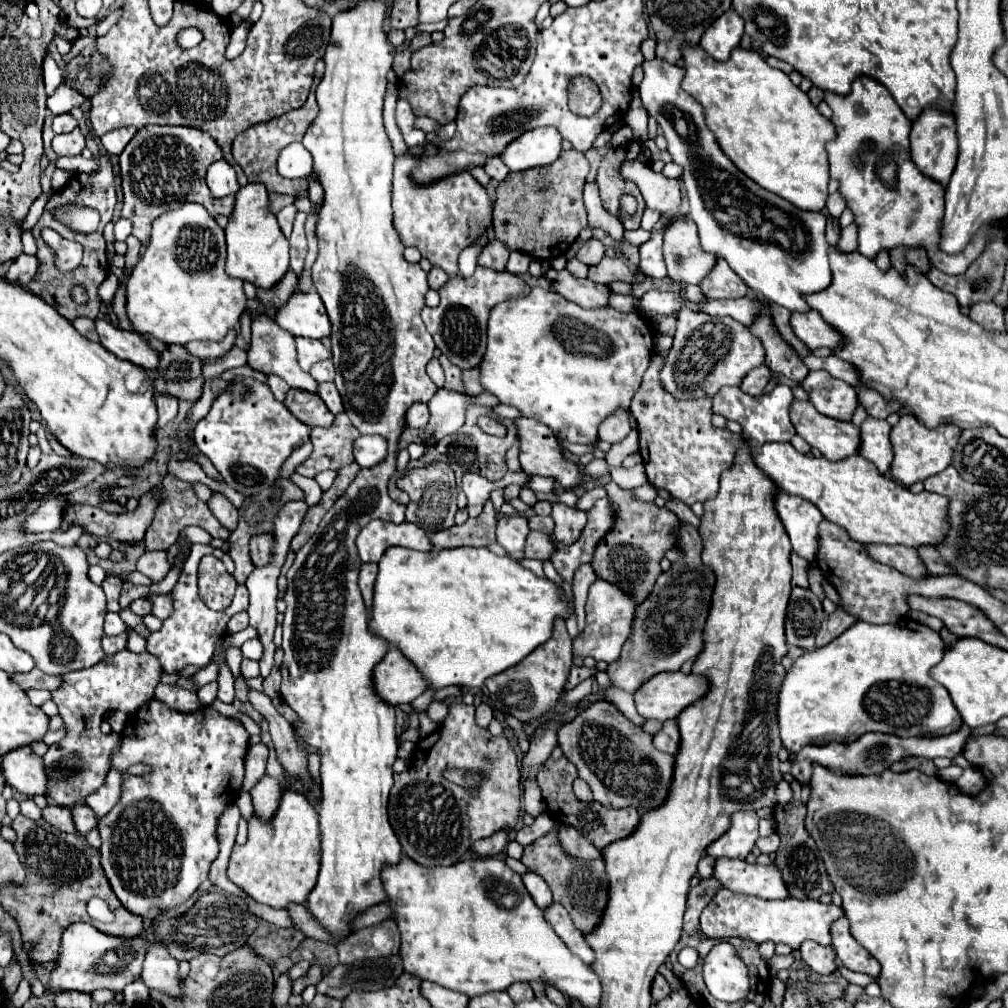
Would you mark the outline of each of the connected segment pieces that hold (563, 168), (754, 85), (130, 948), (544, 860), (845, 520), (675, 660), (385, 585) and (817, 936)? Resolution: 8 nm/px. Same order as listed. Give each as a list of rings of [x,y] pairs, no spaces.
[[[573,148],[563,150],[549,166],[509,172],[509,176],[497,186],[497,200],[493,204],[495,236],[503,240],[509,250],[525,252],[537,260],[565,254],[587,224],[587,208],[583,204],[587,174],[589,162],[585,154]]]
[[[685,46],[683,60],[687,70],[683,78],[683,90],[689,92],[703,106],[709,130],[713,130],[719,146],[735,162],[735,166],[759,186],[785,198],[801,210],[825,210],[829,196],[829,160],[825,144],[835,138],[835,126],[811,104],[807,94],[799,86],[795,86],[785,72],[771,68],[755,50],[735,48],[729,62],[717,62],[699,46]]]
[[[75,922],[63,932],[61,952],[55,962],[55,968],[49,974],[49,988],[53,992],[87,992],[109,988],[113,992],[121,992],[129,982],[141,976],[141,964],[145,954],[143,936],[137,938],[113,938],[99,932],[93,924]]]
[[[555,826],[545,836],[537,838],[533,844],[525,846],[521,862],[527,866],[527,870],[539,874],[547,882],[547,886],[553,892],[553,900],[561,902],[569,910],[573,924],[581,932],[587,932],[597,924],[597,918],[607,902],[605,866],[601,860],[579,860],[579,858],[567,856],[557,840],[557,830],[559,830],[559,826]]]
[[[767,442],[755,454],[757,468],[775,484],[793,496],[815,504],[823,518],[847,530],[847,534],[865,544],[903,544],[903,546],[935,546],[945,534],[945,496],[933,492],[913,494],[909,488],[893,482],[889,476],[879,474],[879,470],[865,462],[859,454],[847,456],[843,460],[827,460],[825,456],[803,456],[789,442]]]
[[[683,524],[679,548],[685,552],[685,562],[677,562],[669,572],[663,572],[657,578],[657,586],[653,594],[635,610],[631,634],[623,644],[621,656],[607,666],[607,676],[611,680],[611,688],[619,688],[635,694],[649,678],[659,672],[679,670],[685,660],[695,658],[701,648],[701,632],[709,612],[711,588],[713,588],[713,572],[703,566],[701,552],[703,540],[697,528]]]
[[[391,546],[385,550],[383,558],[379,560],[379,574],[375,580],[375,592],[373,592],[373,606],[371,606],[371,618],[369,618],[369,632],[395,644],[395,648],[401,650],[401,654],[423,674],[425,682],[429,684],[429,690],[425,690],[417,700],[411,702],[411,706],[415,710],[427,710],[427,706],[433,702],[433,696],[437,690],[445,688],[445,686],[465,686],[465,688],[481,688],[485,678],[495,676],[511,666],[515,666],[517,662],[521,662],[527,654],[531,654],[539,644],[547,642],[547,638],[551,636],[553,630],[553,620],[557,616],[567,618],[569,614],[569,598],[561,596],[555,588],[553,582],[545,580],[545,578],[537,578],[531,570],[525,570],[523,566],[519,566],[517,562],[513,562],[511,558],[505,556],[495,556],[493,552],[489,552],[487,548],[437,548],[437,550],[411,550],[411,548],[401,548],[401,546]]]
[[[719,888],[713,900],[705,906],[701,914],[701,932],[707,938],[745,938],[755,944],[761,942],[783,942],[793,950],[801,946],[803,940],[815,940],[823,946],[831,944],[829,926],[843,916],[843,910],[835,904],[821,904],[819,900],[761,900],[753,896],[737,896],[727,888]]]

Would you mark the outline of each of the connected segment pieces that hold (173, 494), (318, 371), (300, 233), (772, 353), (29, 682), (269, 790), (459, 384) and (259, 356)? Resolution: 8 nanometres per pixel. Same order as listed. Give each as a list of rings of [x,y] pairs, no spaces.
[[[167,474],[163,478],[163,498],[157,506],[157,512],[155,512],[155,518],[151,522],[151,526],[147,528],[145,532],[145,544],[147,544],[147,550],[167,550],[171,544],[175,544],[179,532],[185,528],[185,526],[201,526],[205,528],[213,538],[229,538],[229,530],[225,530],[219,520],[211,514],[211,510],[207,508],[205,502],[197,500],[191,492],[191,486],[187,482],[177,482],[171,474]]]
[[[329,358],[329,360],[323,360],[323,362],[317,362],[317,364],[309,370],[309,374],[311,374],[317,382],[333,382],[333,378],[335,378],[335,364],[333,364],[331,358]]]
[[[299,212],[293,224],[293,234],[289,238],[291,244],[291,268],[301,274],[303,264],[305,264],[305,256],[307,256],[307,238],[305,238],[305,220],[307,214]]]
[[[763,310],[761,318],[757,318],[757,322],[749,328],[751,332],[755,332],[763,344],[765,344],[765,364],[775,370],[777,374],[783,374],[789,380],[799,380],[803,382],[803,378],[809,374],[807,366],[801,362],[801,358],[797,356],[797,352],[777,334],[771,316],[767,310]]]
[[[33,668],[31,672],[27,672],[27,674],[11,674],[11,680],[15,682],[15,684],[19,684],[25,692],[27,690],[31,690],[31,688],[43,688],[43,690],[57,690],[59,686],[61,686],[61,682],[63,682],[63,678],[61,676],[49,676],[49,674],[45,674],[45,672],[41,672],[41,670],[37,670],[37,668]]]
[[[263,776],[259,780],[259,784],[251,790],[251,798],[253,798],[253,806],[255,806],[255,814],[263,816],[263,818],[271,818],[273,810],[277,808],[281,796],[281,786],[275,778],[271,776]]]
[[[446,354],[439,356],[439,362],[445,373],[444,387],[449,390],[461,392],[461,394],[467,394],[462,381],[461,368],[459,366],[453,366],[453,362],[449,360]]]
[[[257,314],[253,318],[253,338],[251,338],[251,346],[249,346],[249,360],[247,364],[263,374],[277,374],[281,376],[291,388],[301,388],[301,390],[309,390],[309,392],[317,392],[317,382],[307,374],[303,372],[299,366],[297,366],[297,352],[295,352],[295,338],[281,330],[273,318],[269,318],[267,314]]]

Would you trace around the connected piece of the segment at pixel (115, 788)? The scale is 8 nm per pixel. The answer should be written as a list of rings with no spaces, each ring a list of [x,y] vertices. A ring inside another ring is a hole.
[[[109,770],[107,778],[105,778],[105,786],[101,786],[101,790],[97,790],[95,794],[89,794],[89,798],[85,800],[97,814],[97,818],[105,816],[121,798],[121,784],[123,784],[123,774],[121,770]]]

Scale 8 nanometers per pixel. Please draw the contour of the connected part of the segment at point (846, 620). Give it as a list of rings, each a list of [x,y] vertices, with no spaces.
[[[839,606],[837,612],[829,614],[825,618],[825,622],[821,624],[819,632],[817,632],[817,640],[815,640],[815,646],[821,648],[821,646],[827,646],[831,640],[835,640],[843,630],[847,630],[853,622],[857,622],[851,614],[845,614],[845,610]]]

